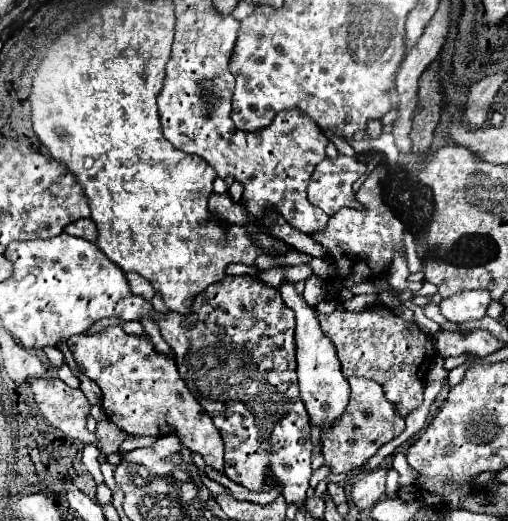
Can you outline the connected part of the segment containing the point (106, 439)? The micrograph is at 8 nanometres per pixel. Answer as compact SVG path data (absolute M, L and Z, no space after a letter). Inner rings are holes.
M104 419L98 423L98 429L96 429L96 439L100 439L100 453L104 455L110 455L110 453L116 453L120 443L126 439L126 431L120 431L120 427L112 425L112 421Z

